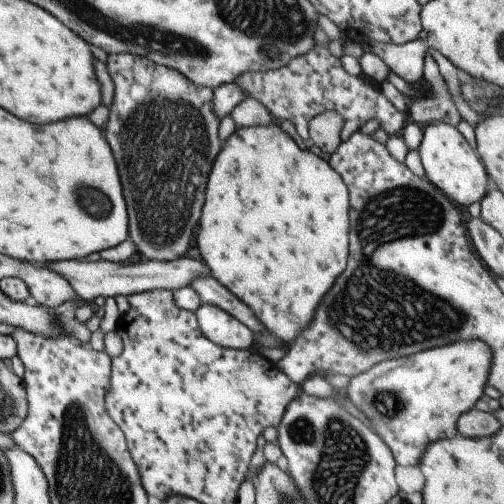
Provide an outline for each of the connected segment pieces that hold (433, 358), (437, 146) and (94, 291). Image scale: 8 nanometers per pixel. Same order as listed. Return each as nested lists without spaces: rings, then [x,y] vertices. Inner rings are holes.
[[[460,340],[414,356],[386,360],[350,378],[342,391],[386,442],[398,465],[419,466],[428,444],[456,438],[458,419],[472,410],[488,386],[492,348],[482,340]]]
[[[434,122],[424,126],[424,138],[418,148],[425,177],[452,202],[468,206],[480,202],[488,192],[488,172],[484,168],[477,150],[458,132],[458,128],[446,123]]]
[[[184,257],[176,258],[176,260],[170,262],[160,262],[153,260],[150,262],[136,262],[136,264],[110,264],[108,261],[84,262],[84,260],[72,259],[68,261],[58,261],[50,264],[37,264],[38,266],[44,266],[44,268],[52,267],[54,272],[57,272],[66,278],[72,285],[72,288],[78,294],[80,303],[90,302],[98,296],[114,297],[118,294],[122,296],[130,296],[130,294],[140,294],[140,292],[150,292],[150,290],[156,290],[160,288],[162,290],[178,290],[190,286],[190,282],[198,276],[206,276],[210,273],[210,268],[202,261],[198,261],[194,258]]]

